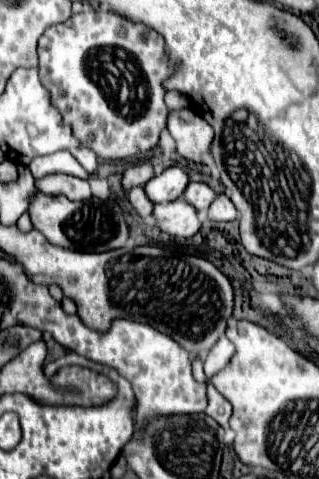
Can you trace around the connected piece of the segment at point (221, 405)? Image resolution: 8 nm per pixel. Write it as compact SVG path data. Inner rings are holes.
M213 384L207 386L207 396L209 396L209 406L205 408L205 412L223 428L227 428L227 420L231 416L231 404L213 388Z

